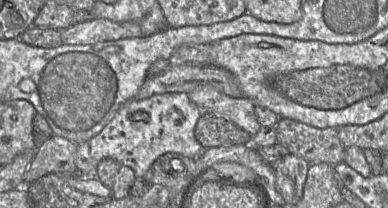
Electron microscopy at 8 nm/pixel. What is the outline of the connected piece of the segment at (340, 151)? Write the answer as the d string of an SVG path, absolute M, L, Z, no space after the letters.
M279 118L275 128L277 143L309 164L334 166L344 161L345 147L339 139L338 128L317 128L290 118Z

